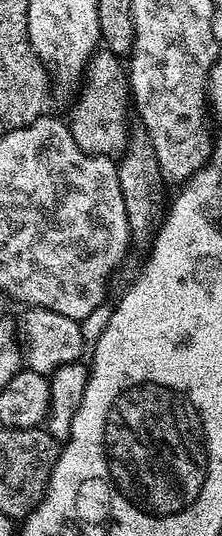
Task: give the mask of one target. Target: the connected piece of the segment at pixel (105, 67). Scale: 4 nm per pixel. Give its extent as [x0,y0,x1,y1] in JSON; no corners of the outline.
[67,49,131,156]

